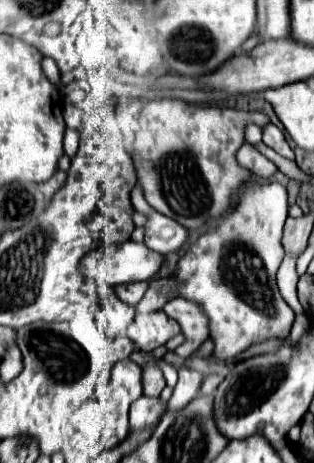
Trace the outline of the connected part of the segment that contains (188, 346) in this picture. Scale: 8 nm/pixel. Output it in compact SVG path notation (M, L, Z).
M181 296L167 302L163 310L181 326L181 334L185 336L185 342L175 348L175 354L185 358L191 356L199 348L199 344L203 344L209 338L207 314L199 306L195 306L195 302Z

